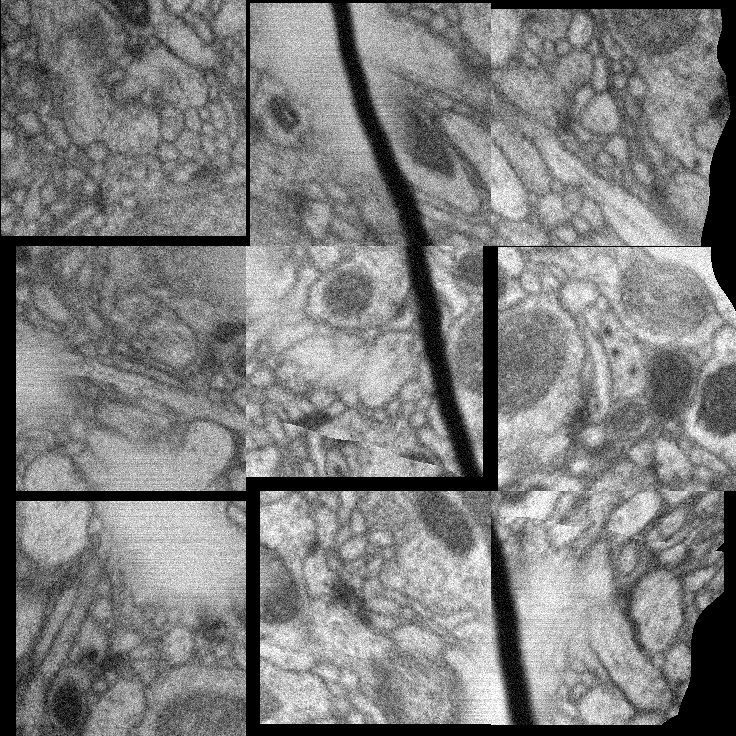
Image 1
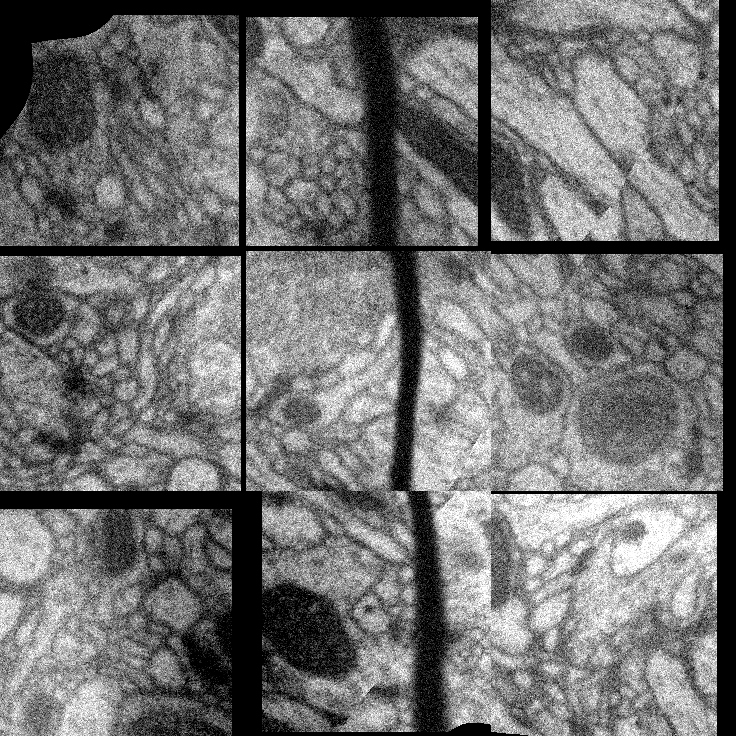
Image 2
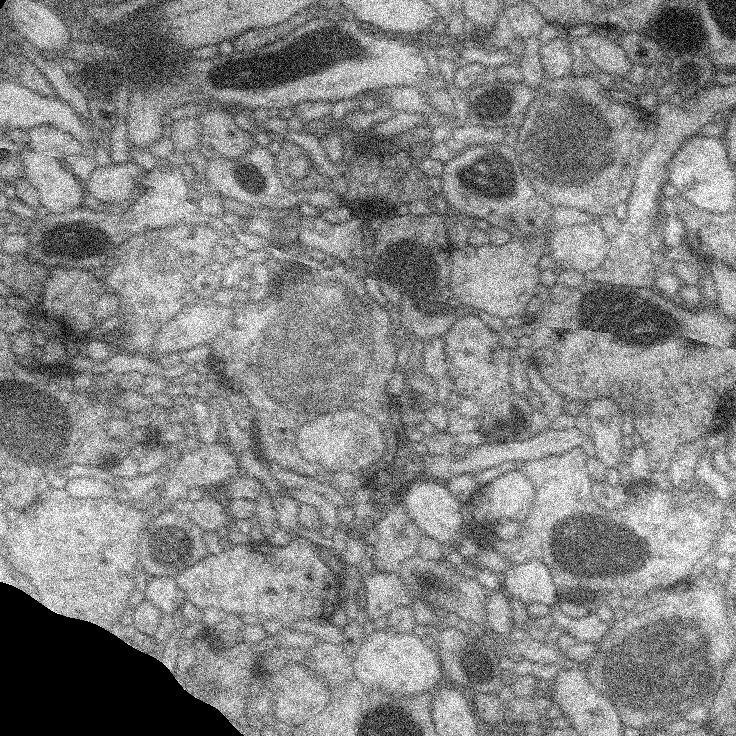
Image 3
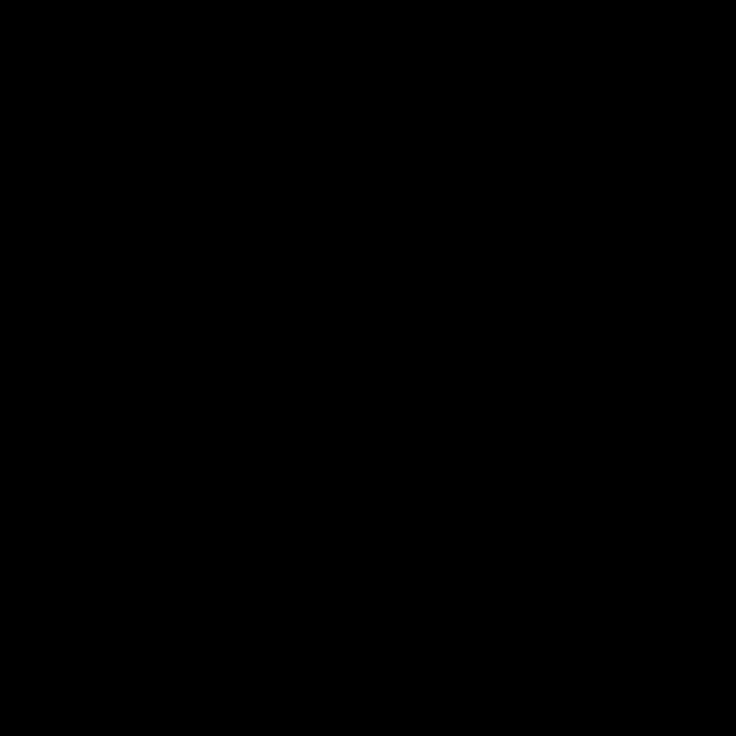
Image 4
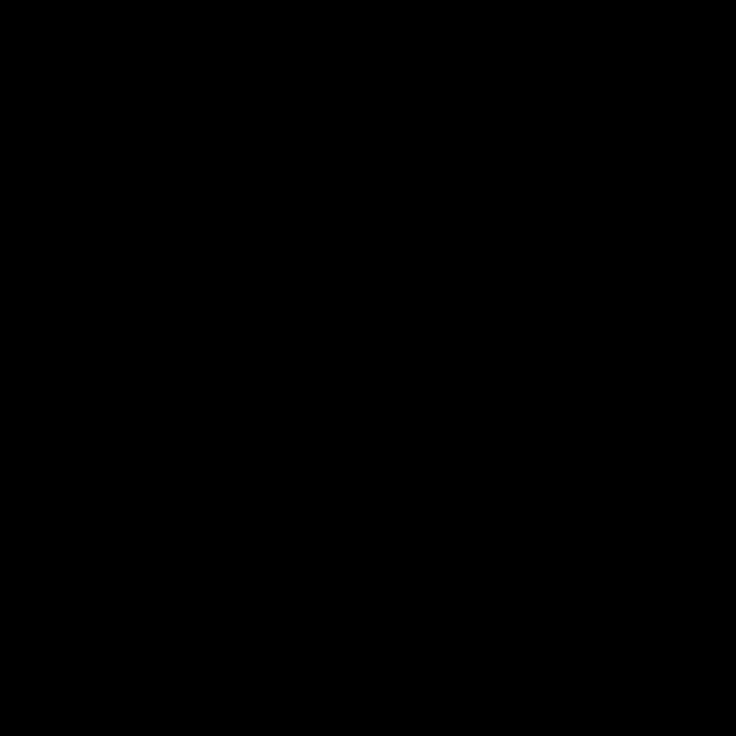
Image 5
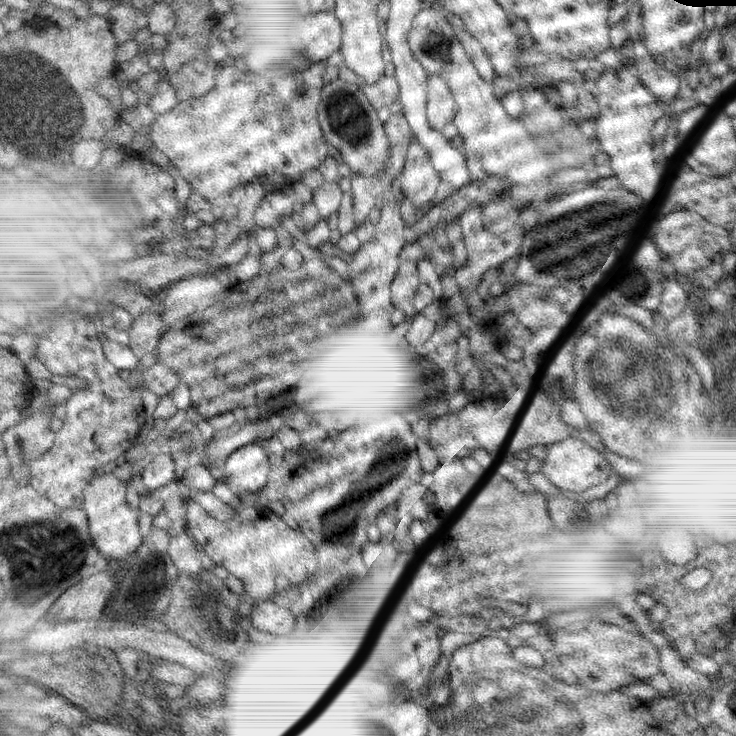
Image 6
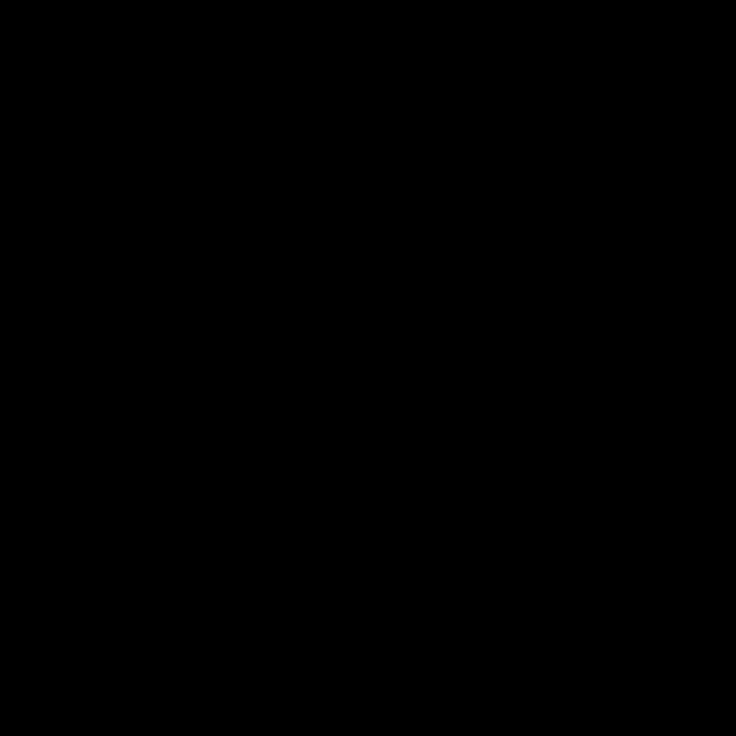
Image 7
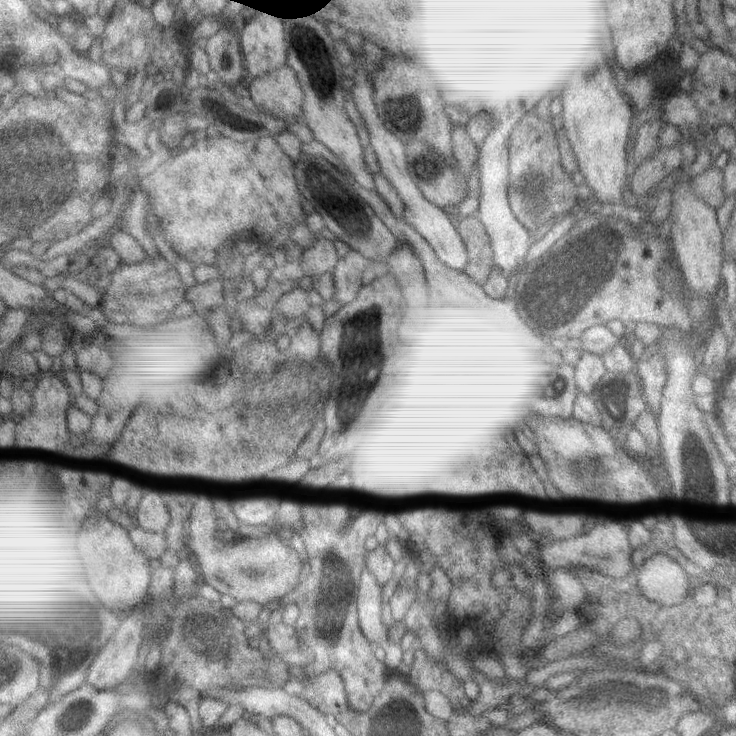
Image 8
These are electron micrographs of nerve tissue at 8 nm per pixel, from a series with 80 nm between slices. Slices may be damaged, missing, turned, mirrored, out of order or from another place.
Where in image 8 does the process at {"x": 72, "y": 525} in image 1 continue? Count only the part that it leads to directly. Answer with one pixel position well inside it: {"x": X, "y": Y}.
{"x": 120, "y": 573}

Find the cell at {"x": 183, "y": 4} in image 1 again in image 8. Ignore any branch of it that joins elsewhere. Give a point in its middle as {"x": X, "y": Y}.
{"x": 278, "y": 94}

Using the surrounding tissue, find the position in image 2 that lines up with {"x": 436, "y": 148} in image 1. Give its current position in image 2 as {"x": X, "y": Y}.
{"x": 527, "y": 211}

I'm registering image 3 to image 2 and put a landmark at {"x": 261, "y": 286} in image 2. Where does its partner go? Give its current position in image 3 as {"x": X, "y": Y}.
{"x": 288, "y": 369}

